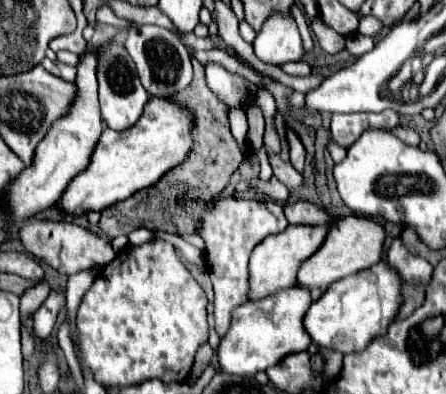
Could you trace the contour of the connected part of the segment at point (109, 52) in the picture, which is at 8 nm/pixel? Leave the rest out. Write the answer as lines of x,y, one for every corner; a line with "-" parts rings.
111,39
97,47
97,81
99,81
99,107
101,107
101,117
105,119
107,127
111,129
129,129
143,113
145,103
149,101
149,93
141,85
137,77
137,69
133,65
133,59
129,57
127,49
123,43

